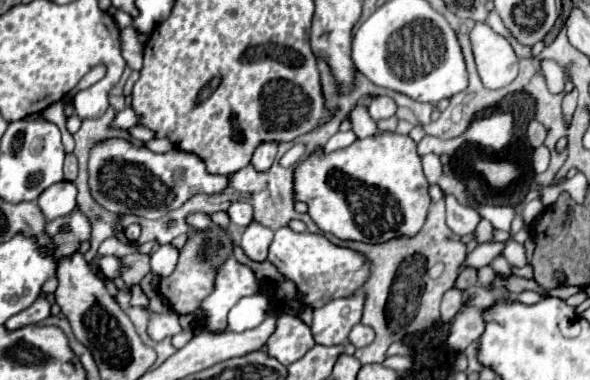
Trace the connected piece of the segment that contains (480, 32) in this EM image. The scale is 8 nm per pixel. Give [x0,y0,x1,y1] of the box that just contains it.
[470,23,518,89]

